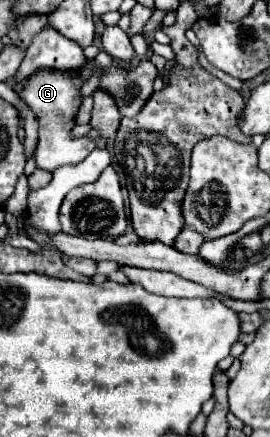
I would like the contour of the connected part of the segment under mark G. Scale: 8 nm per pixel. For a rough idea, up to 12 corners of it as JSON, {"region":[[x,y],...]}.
{"region":[[27,76],[19,98],[39,120],[35,164],[55,172],[95,148],[73,136],[81,80]]}

